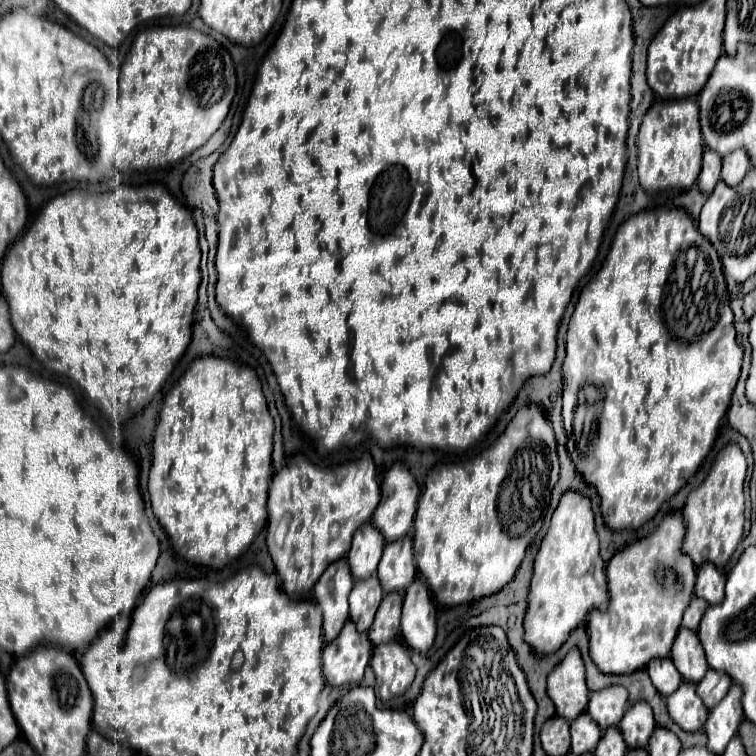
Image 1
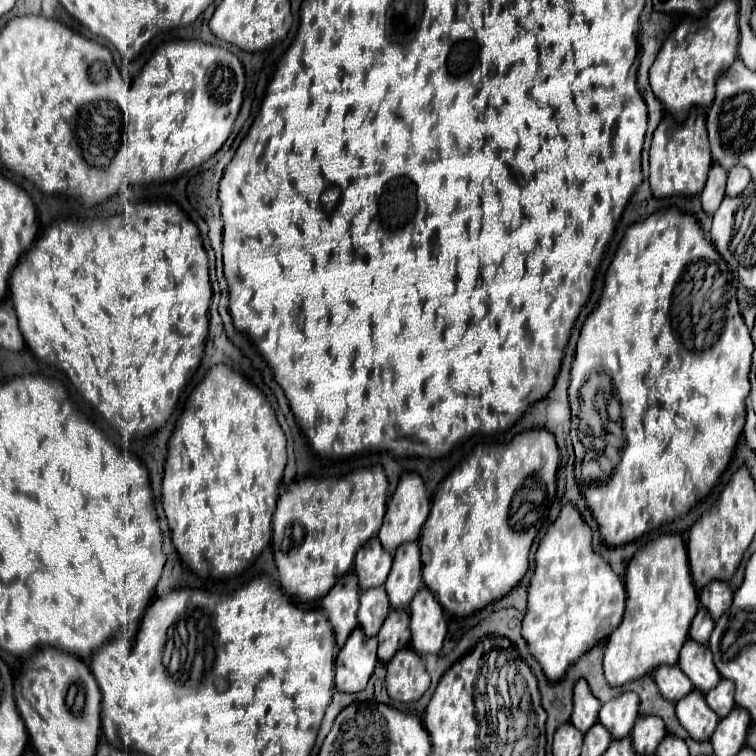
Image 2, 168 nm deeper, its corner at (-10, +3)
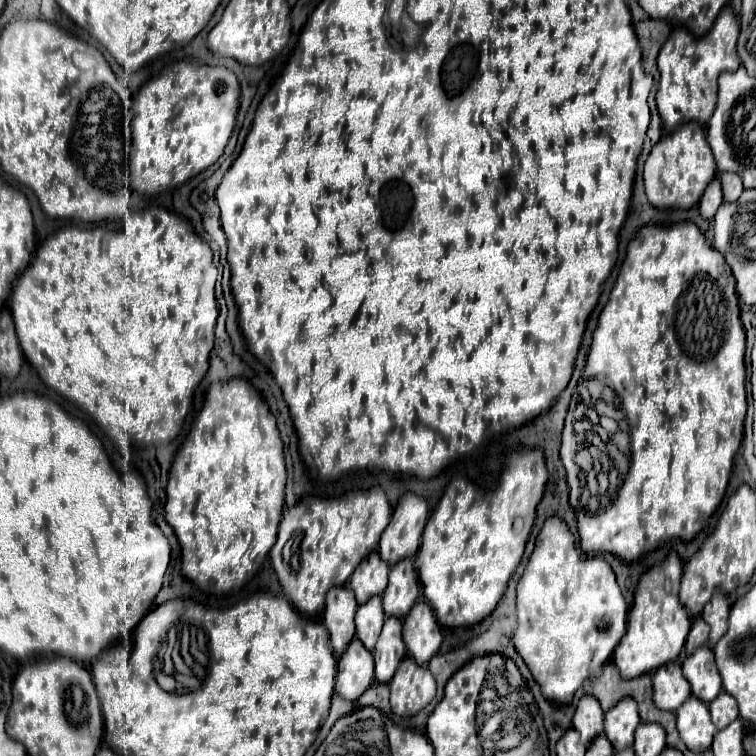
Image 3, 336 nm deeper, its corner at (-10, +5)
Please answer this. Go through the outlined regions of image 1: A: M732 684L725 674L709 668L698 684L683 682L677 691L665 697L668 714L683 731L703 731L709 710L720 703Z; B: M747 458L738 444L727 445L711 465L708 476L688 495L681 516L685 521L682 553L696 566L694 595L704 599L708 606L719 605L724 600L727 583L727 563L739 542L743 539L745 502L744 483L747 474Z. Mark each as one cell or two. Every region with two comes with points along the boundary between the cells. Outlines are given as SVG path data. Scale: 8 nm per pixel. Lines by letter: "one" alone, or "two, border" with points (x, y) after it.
A: two, border (696, 685), (695, 692), (697, 696), (709, 709)
B: two, border (697, 568), (704, 562), (710, 562), (723, 570)

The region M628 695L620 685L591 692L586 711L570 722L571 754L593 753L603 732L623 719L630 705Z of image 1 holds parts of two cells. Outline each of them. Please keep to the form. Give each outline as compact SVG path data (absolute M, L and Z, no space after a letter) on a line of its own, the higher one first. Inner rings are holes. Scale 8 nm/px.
M611 685L601 691L591 692L586 712L601 731L616 727L629 707L628 691L620 685Z
M584 711L570 722L570 734L571 754L584 755L584 753L593 753L603 732L588 712Z

